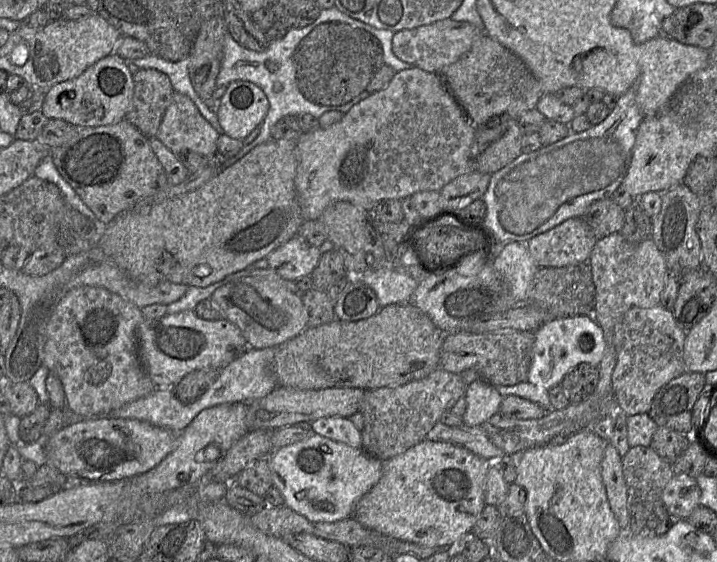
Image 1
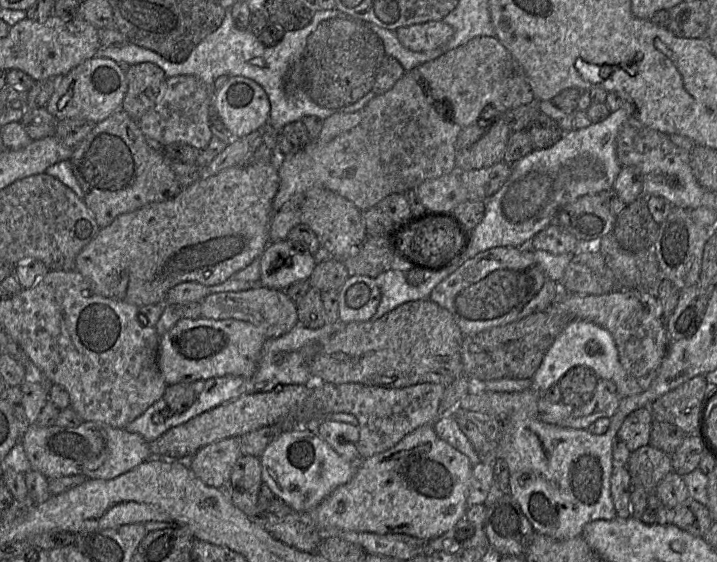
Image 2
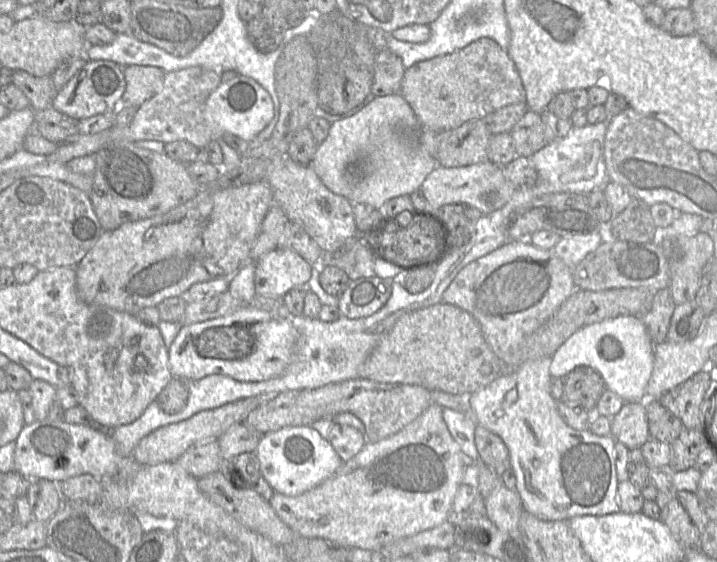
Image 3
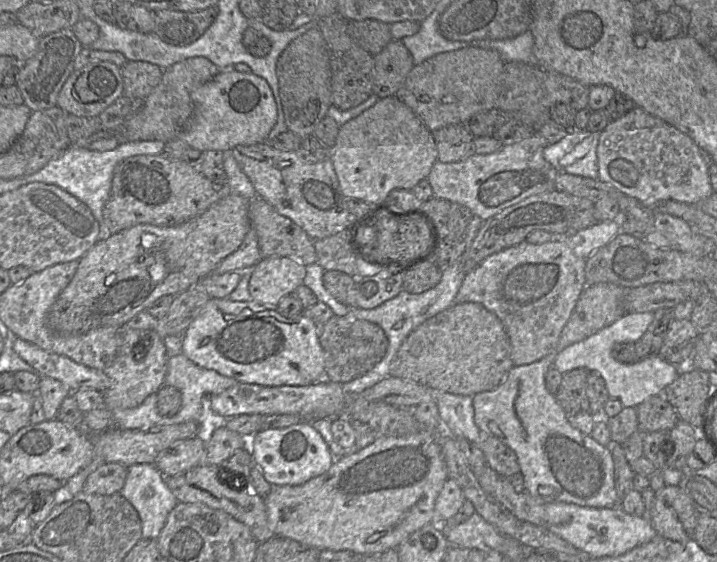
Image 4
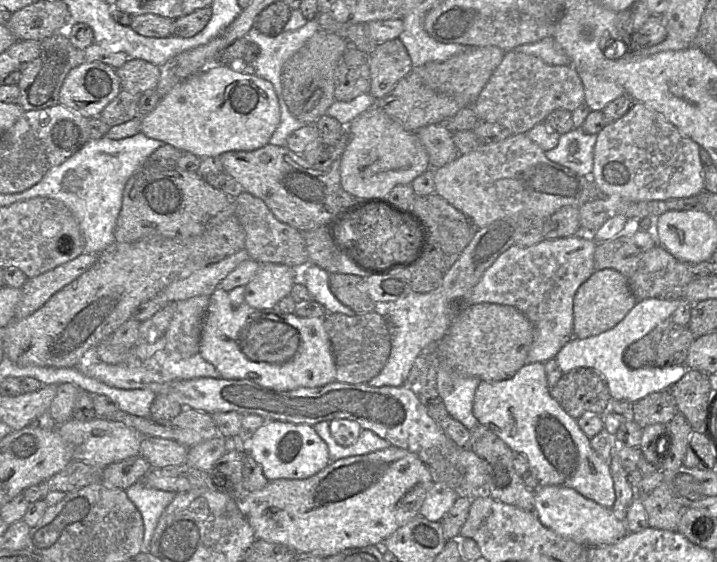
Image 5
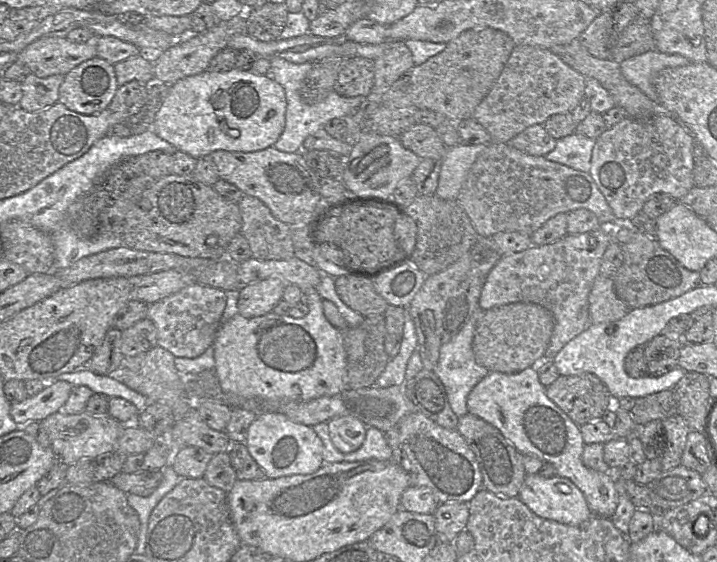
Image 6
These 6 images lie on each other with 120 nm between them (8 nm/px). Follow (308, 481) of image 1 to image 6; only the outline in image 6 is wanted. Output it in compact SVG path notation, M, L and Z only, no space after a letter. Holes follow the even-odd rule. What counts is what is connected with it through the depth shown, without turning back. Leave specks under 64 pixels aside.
M281 413L257 415L248 428L245 444L253 459L263 469L265 478L309 475L324 464L323 443L313 428L294 422Z

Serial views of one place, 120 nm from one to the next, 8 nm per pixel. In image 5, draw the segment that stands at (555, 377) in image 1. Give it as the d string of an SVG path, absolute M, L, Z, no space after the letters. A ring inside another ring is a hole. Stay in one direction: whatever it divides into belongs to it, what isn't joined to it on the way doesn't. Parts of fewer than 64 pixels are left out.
M649 298L638 301L612 329L588 338L573 337L557 353L555 361L563 373L579 367L597 370L606 380L611 398L615 400L625 400L633 404L648 394L669 390L686 373L685 365L629 369L621 361L621 354L631 343L645 336L657 325L669 321L673 312L687 303L680 298Z

